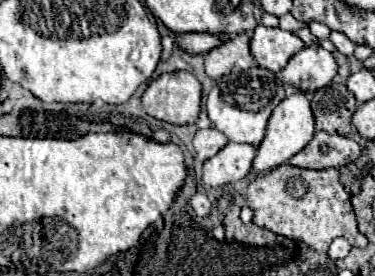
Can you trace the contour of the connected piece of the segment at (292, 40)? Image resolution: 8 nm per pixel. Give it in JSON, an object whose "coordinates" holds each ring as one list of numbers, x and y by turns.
{"coordinates":[[257,26,251,36,251,56,255,60,255,66,271,72,283,70,289,58,303,46,303,40,281,28]]}

